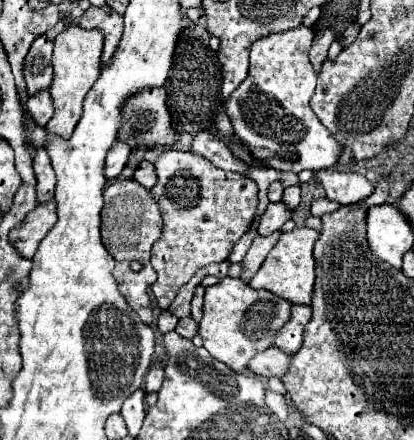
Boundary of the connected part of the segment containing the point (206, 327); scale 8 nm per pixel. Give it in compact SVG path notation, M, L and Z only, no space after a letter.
M221 278L217 284L205 288L199 336L213 358L225 362L235 372L243 372L247 370L251 356L267 350L275 342L275 332L287 324L291 308L293 306L281 296L265 290L253 290L239 278Z

